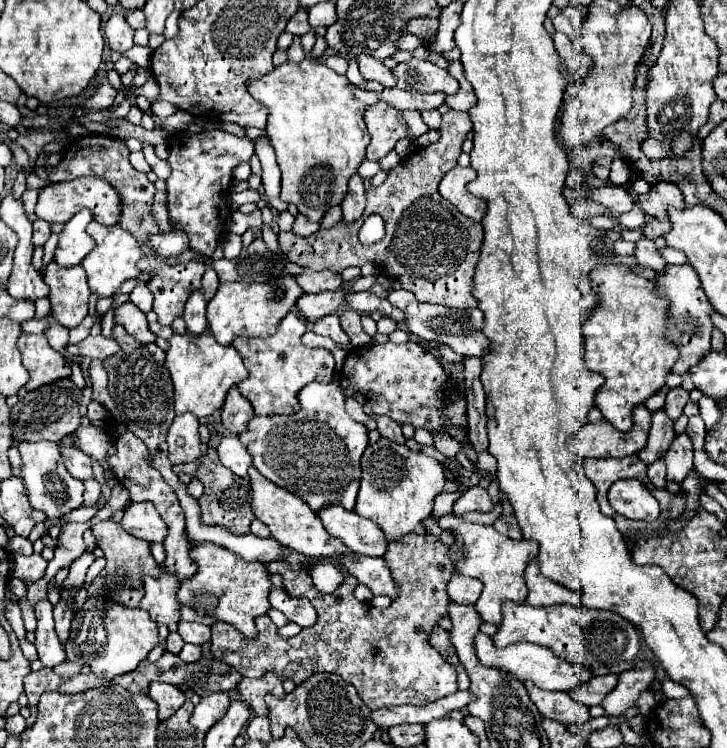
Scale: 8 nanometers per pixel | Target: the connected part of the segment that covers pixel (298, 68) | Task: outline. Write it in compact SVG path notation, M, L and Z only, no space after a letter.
M304 59L300 63L286 61L276 67L272 73L252 81L248 85L250 95L270 109L266 135L276 151L276 161L282 171L282 201L294 203L302 215L312 221L320 221L330 207L336 207L344 201L348 193L348 179L358 171L362 159L366 157L366 147L370 135L362 121L366 111L366 95L362 89L350 89L348 79L318 63L316 59Z

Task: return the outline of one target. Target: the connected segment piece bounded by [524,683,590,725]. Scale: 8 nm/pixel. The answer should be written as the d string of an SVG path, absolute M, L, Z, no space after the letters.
M524 683L528 689L528 695L532 703L538 707L538 711L552 721L564 723L564 725L580 725L590 719L588 707L582 703L576 703L570 693L558 693L558 691L544 691L538 689L534 683Z

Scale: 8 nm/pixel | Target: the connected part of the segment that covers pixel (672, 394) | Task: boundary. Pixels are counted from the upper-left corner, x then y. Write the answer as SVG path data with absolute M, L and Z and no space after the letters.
M682 387L670 389L668 395L666 395L666 405L664 405L666 415L668 415L672 421L678 421L680 415L682 415L684 405L688 403L688 399L690 399L690 397L688 397L688 391L686 391L686 389L682 389Z

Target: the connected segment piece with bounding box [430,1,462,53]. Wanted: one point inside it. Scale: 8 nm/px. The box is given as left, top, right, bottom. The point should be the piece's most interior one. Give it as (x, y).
(449, 19)

